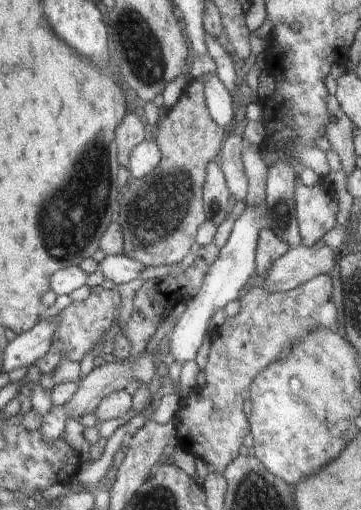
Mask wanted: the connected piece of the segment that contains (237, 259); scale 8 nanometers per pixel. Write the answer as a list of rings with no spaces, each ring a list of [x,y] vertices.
[[[257,202],[255,206],[246,204],[241,216],[235,221],[227,244],[223,245],[223,248],[219,251],[219,256],[209,266],[207,276],[203,278],[199,294],[186,302],[187,308],[178,318],[177,326],[173,328],[173,332],[169,335],[167,343],[175,362],[186,363],[195,360],[195,356],[197,356],[197,352],[203,344],[203,338],[209,332],[207,328],[209,328],[213,314],[219,312],[232,300],[238,300],[243,291],[249,287],[248,280],[257,276],[255,272],[257,243],[259,242],[259,232],[263,227],[265,214],[267,214],[265,202]]]

